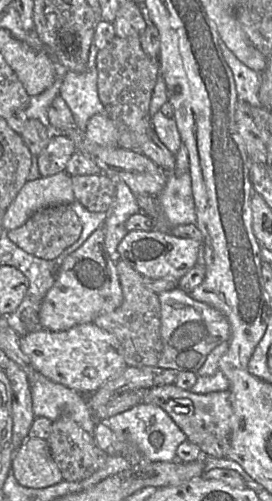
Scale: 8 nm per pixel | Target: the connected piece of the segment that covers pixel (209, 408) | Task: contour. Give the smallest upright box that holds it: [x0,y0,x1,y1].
[142,384,233,446]

